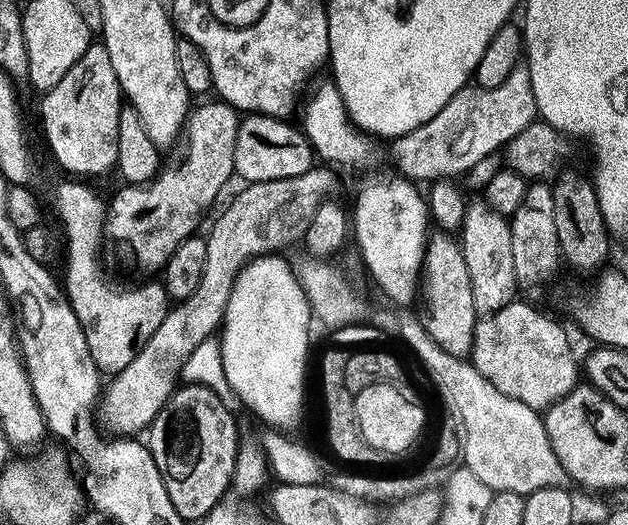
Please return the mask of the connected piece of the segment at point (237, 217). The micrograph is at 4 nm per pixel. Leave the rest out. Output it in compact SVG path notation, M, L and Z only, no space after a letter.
M315 165L301 175L285 177L279 181L259 181L242 186L242 191L233 199L233 204L218 217L213 223L213 228L207 233L206 249L207 255L203 266L203 275L199 280L198 288L185 300L170 306L167 317L163 317L163 325L151 333L147 345L137 352L135 361L131 365L122 367L120 371L112 376L113 379L104 384L99 396L99 415L101 411L100 426L106 427L108 434L113 437L137 437L146 429L150 428L153 419L163 410L179 383L179 376L182 374L182 367L191 357L191 353L203 344L205 339L210 338L220 328L221 322L225 320L227 301L231 295L235 277L241 268L250 259L258 255L268 255L274 249L281 249L284 243L289 245L304 238L307 226L315 215L319 205L337 192L339 181L334 168L327 165Z

